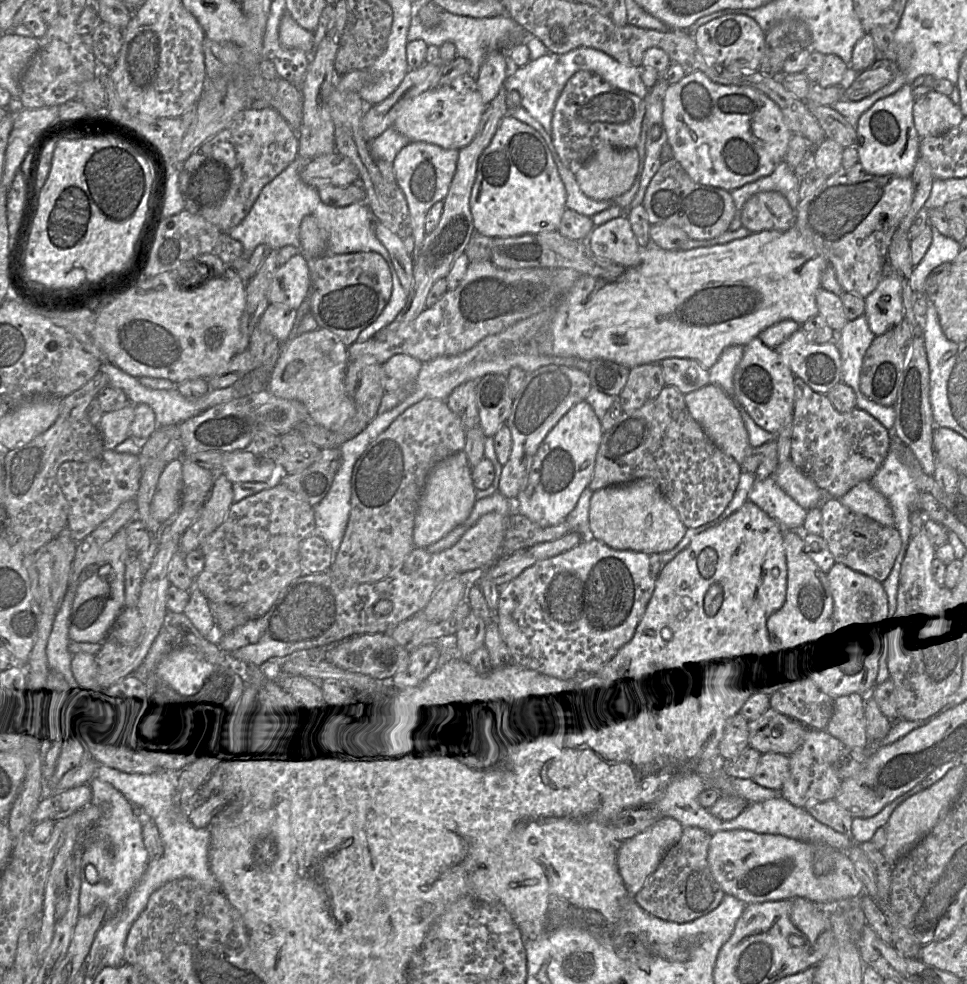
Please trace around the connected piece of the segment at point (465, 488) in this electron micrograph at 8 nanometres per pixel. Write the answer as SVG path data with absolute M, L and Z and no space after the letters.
M461 451L437 463L429 471L414 521L414 547L425 549L469 517L476 502L471 470L466 454Z

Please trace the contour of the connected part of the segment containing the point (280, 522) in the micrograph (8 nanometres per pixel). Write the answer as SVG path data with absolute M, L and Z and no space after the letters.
M282 484L244 498L237 503L233 503L224 522L209 537L207 537L199 547L204 555L204 568L197 579L194 581L193 589L199 590L206 597L209 607L212 603L226 604L241 611L247 617L247 621L257 620L263 617L271 609L273 604L278 599L280 593L285 588L287 588L293 581L302 576L299 564L299 548L305 539L313 536L314 529L314 509L308 503L298 498L294 492Z

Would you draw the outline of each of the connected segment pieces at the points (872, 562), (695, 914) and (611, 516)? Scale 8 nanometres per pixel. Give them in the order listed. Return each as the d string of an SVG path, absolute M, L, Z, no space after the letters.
M827 497L819 508L822 512L822 537L836 563L883 583L889 576L902 542L896 528L884 526L842 505L839 499Z
M698 827L683 828L681 838L664 855L634 899L647 913L662 920L686 923L714 910L725 893L714 879L707 856L711 834Z
M651 478L594 491L590 499L589 525L594 539L614 550L656 554L674 549L688 529Z

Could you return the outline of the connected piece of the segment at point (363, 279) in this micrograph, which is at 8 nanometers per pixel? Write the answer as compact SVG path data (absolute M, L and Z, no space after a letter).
M375 252L323 255L313 263L310 313L319 328L335 334L345 346L356 342L359 334L382 313L392 294L392 275L384 258Z

